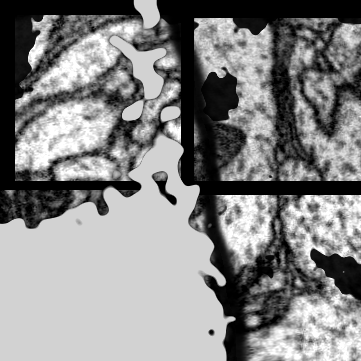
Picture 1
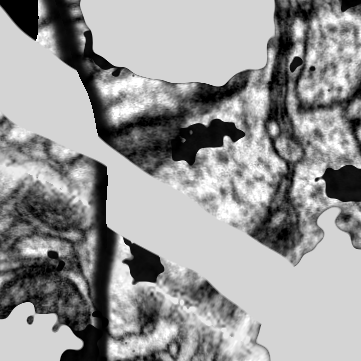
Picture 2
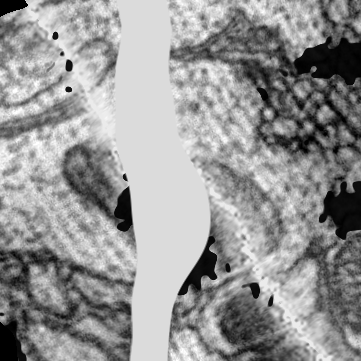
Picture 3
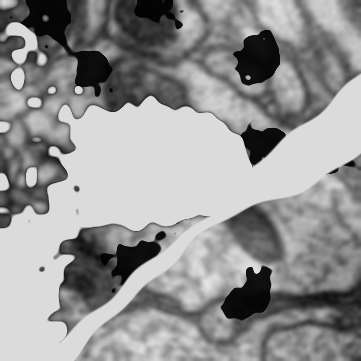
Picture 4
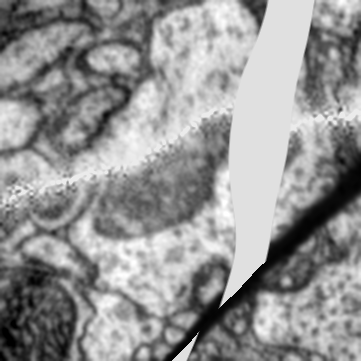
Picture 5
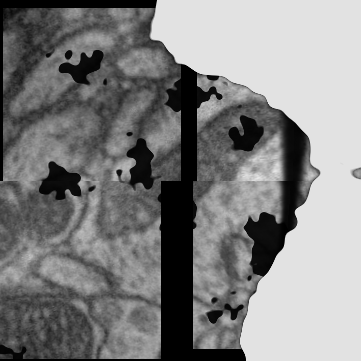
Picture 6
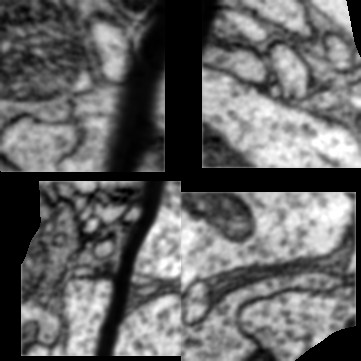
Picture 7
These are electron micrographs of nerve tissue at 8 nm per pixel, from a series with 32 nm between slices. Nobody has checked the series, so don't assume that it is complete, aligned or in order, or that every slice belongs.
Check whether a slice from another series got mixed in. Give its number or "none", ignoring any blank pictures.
none

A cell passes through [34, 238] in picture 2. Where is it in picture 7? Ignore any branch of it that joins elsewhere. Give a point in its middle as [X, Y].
[113, 49]

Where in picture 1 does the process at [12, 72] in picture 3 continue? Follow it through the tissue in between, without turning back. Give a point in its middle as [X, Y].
[348, 52]

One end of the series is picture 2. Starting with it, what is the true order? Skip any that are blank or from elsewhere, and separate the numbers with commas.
2, 4, 7, 3, 5, 1, 6

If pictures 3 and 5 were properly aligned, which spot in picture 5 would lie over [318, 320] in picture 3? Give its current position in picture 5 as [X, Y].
[8, 254]

